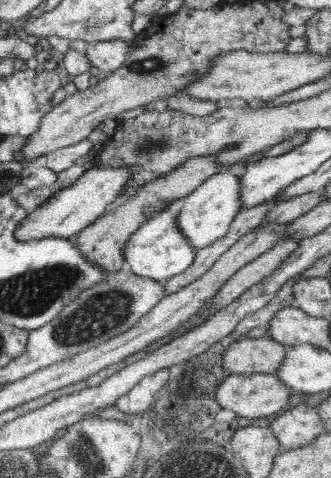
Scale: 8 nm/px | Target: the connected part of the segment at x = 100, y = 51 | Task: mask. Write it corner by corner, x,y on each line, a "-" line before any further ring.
114,39
111,41
98,41
88,44
86,47
87,59
91,65
106,73
112,73
125,63
127,55
134,47
135,39
131,42
127,40

